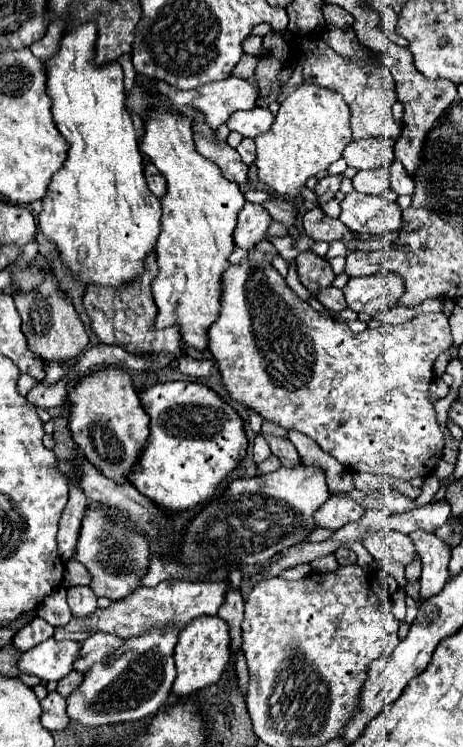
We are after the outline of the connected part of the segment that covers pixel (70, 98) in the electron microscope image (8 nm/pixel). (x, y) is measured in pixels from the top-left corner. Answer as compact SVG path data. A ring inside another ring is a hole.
M82 23L68 29L60 43L58 51L44 61L46 73L46 95L52 99L52 115L58 131L68 141L68 159L64 167L52 177L48 195L44 197L42 213L38 215L44 235L58 245L64 263L70 271L80 277L84 283L100 285L124 285L144 271L144 259L154 251L158 233L160 233L160 201L148 191L142 167L142 155L138 151L136 131L132 119L126 111L126 91L124 91L124 73L118 61L106 65L94 63L96 55L96 37L98 25Z

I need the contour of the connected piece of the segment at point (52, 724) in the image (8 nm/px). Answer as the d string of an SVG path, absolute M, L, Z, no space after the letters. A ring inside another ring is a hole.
M52 691L40 703L42 703L42 725L48 731L68 731L70 719L66 715L66 699L60 693Z

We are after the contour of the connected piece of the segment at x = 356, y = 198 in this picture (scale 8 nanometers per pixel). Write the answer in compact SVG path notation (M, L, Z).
M352 191L340 203L340 221L352 233L384 235L402 229L402 211L396 203L388 203L382 197L364 195Z

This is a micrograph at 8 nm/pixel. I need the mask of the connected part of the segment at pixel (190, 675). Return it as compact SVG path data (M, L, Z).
M212 617L212 619L194 619L184 631L180 631L178 635L178 643L174 647L174 663L178 669L176 681L172 685L172 693L178 697L186 697L192 695L204 687L214 685L226 665L228 665L228 625L220 619L220 617Z

